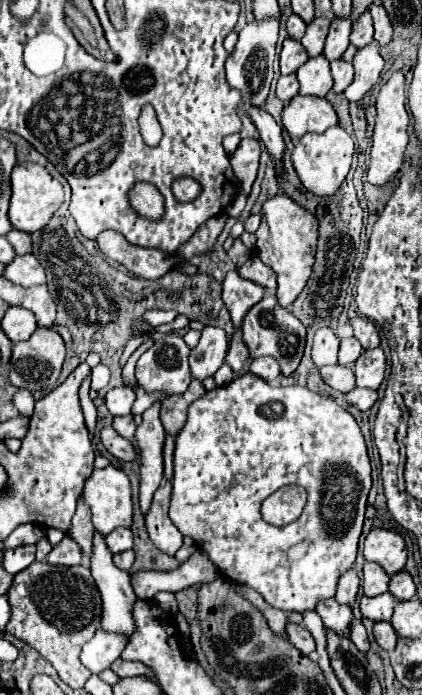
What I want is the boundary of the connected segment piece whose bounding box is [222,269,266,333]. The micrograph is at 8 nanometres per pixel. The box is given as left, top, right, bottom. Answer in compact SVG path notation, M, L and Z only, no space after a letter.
M236 269L226 275L222 283L222 299L230 311L234 333L240 331L242 319L246 317L248 309L252 309L252 305L256 305L264 297L264 293L266 293L264 287L260 289L260 285L254 285L252 281L242 279Z

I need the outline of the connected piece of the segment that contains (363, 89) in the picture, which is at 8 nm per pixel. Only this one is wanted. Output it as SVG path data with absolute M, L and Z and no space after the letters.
M372 41L364 49L358 49L352 65L356 69L356 75L354 81L348 85L348 89L344 91L344 95L348 97L348 101L360 101L378 83L378 77L384 67L384 59L378 51L378 43Z

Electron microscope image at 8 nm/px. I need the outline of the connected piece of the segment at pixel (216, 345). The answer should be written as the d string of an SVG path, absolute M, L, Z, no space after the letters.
M212 325L204 327L198 345L190 351L190 357L188 357L192 375L200 381L204 381L206 377L212 377L224 363L226 353L228 353L226 331Z

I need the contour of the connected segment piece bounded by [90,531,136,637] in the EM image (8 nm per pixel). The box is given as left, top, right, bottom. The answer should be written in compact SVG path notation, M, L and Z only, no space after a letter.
M94 531L94 541L92 541L92 557L90 557L90 571L92 577L100 589L102 595L102 629L106 631L114 631L114 633L124 633L124 635L132 635L134 633L134 619L132 619L132 605L136 601L136 595L132 591L130 585L130 573L122 571L114 565L112 561L112 553L104 541L104 535L100 531Z

